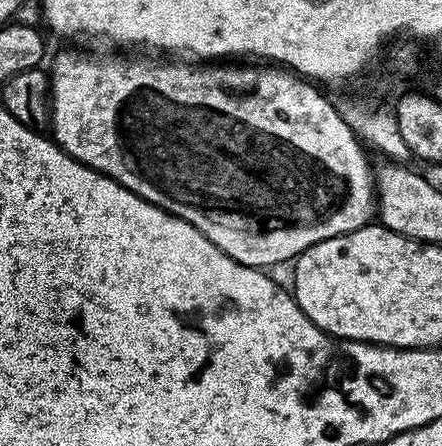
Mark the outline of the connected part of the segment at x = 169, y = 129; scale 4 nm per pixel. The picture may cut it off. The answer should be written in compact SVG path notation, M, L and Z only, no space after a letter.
M74 51L60 52L54 59L54 71L50 75L49 126L54 127L54 142L86 167L114 179L142 199L164 208L169 215L188 221L193 227L200 229L200 233L204 233L204 237L208 237L212 245L228 253L228 257L240 261L240 265L271 269L277 263L289 264L302 255L304 249L328 237L352 233L367 226L375 218L374 171L362 152L363 144L344 122L337 106L333 102L330 104L313 82L277 65L195 65L190 61L166 62L170 63L161 63L158 59L97 59L94 55L77 55Z

